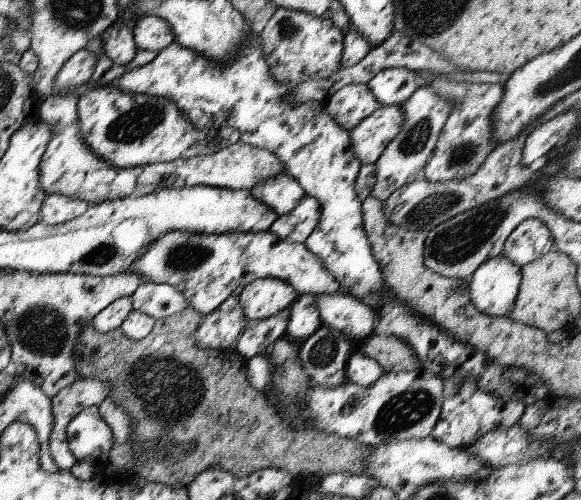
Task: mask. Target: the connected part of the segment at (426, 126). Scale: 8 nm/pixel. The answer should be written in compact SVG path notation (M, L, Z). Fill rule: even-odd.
M421 87L414 91L410 98L402 103L402 107L404 107L404 125L400 133L386 145L386 149L374 164L376 183L371 197L376 197L380 201L386 201L396 192L396 189L404 185L408 186L408 183L417 179L418 173L423 171L431 157L448 115L452 113L452 103L448 103L448 99L446 101L440 99L432 87Z

